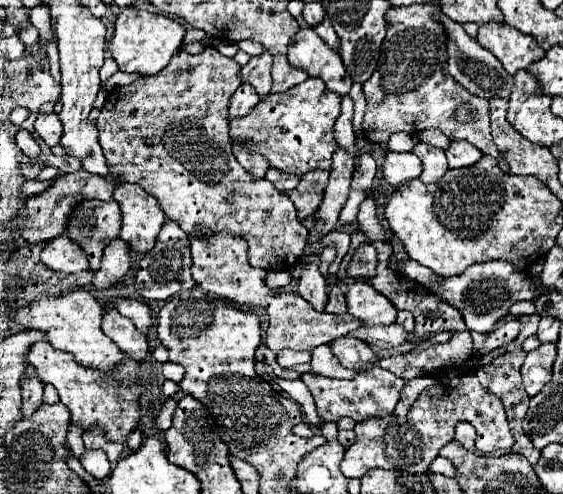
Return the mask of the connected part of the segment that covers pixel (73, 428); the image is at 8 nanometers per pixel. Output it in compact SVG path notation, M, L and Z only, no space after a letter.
M70 422L70 428L68 428L68 436L66 436L66 440L68 440L68 446L72 448L72 452L80 458L80 456L82 456L82 452L84 452L84 444L82 444L82 430L80 430L80 426L76 426L76 424L72 424L72 422Z

